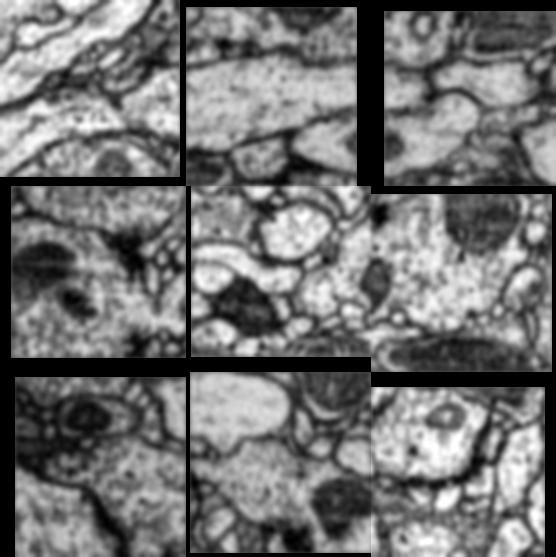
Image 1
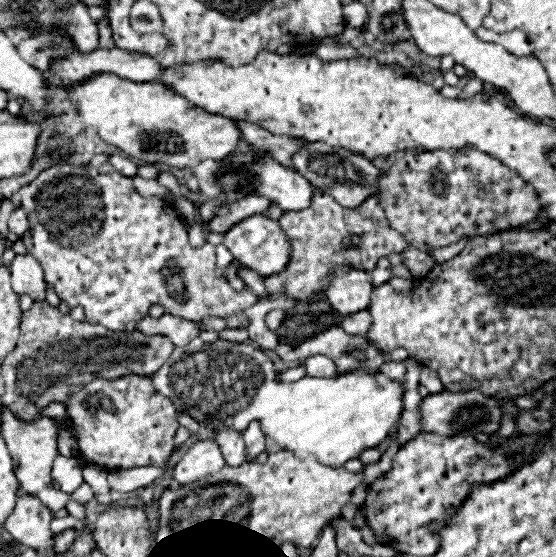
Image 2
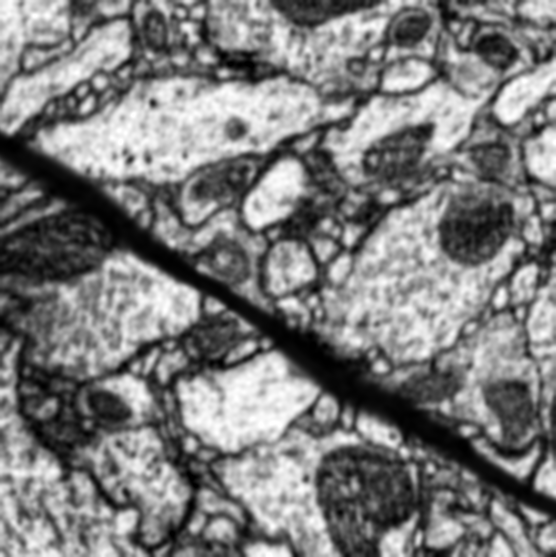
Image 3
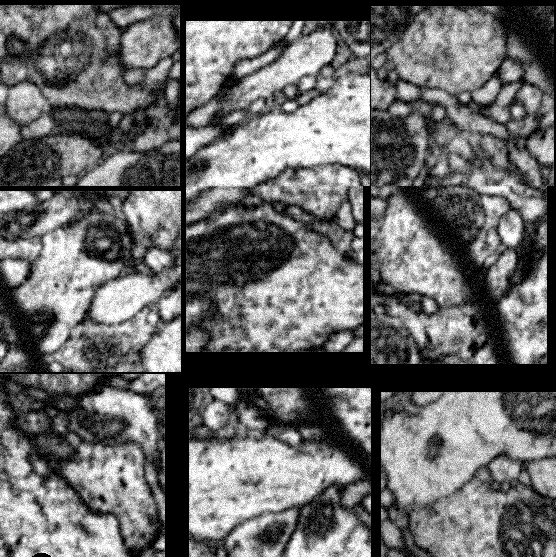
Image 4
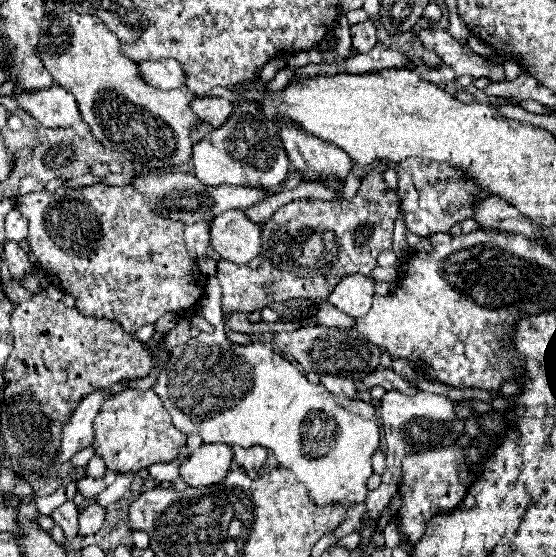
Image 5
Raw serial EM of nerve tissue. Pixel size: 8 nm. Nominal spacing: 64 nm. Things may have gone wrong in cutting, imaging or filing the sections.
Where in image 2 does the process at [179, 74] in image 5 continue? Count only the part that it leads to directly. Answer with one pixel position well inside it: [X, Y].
[65, 72]

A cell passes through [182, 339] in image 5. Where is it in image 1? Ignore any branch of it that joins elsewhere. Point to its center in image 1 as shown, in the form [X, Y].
[498, 359]

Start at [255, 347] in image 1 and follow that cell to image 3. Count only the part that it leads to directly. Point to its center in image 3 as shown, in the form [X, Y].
[248, 348]

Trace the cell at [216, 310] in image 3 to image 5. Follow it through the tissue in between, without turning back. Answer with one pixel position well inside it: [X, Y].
[325, 315]

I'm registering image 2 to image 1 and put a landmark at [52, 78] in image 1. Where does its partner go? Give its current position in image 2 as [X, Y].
[497, 87]

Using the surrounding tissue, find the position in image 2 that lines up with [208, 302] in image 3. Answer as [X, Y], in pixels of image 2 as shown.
[358, 319]

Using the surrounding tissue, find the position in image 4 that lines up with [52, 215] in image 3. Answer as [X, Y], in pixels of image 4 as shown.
[211, 230]

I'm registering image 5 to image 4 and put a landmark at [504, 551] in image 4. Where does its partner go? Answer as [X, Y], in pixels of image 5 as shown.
[251, 534]

